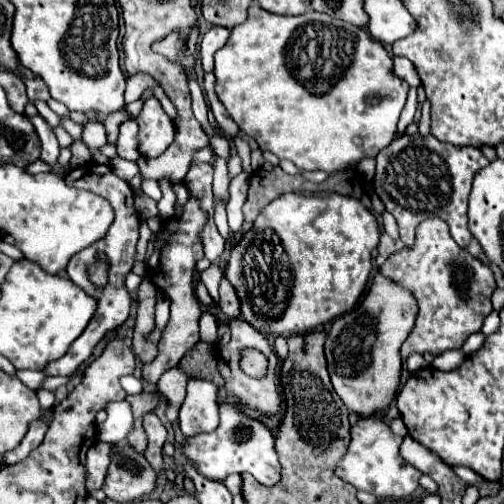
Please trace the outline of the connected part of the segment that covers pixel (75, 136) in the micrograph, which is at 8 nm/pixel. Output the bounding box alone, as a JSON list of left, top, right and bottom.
[61,115,82,141]

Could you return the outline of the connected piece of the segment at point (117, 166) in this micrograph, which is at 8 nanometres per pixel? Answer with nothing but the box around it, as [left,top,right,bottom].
[111,157,139,179]

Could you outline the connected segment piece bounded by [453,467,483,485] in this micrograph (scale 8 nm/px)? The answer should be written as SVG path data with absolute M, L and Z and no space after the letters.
M455 467L453 471L455 471L465 483L469 483L469 485L475 485L475 483L481 483L481 481L483 481L483 479L481 479L475 471L471 471L469 467Z

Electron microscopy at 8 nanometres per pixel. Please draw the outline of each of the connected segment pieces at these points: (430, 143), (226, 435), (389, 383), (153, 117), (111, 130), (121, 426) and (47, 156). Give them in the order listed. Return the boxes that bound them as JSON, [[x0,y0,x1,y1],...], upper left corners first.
[[373,133,489,249],[183,405,281,487],[325,275,417,417],[137,96,175,157],[105,109,133,143],[97,401,133,443],[29,115,61,171]]

